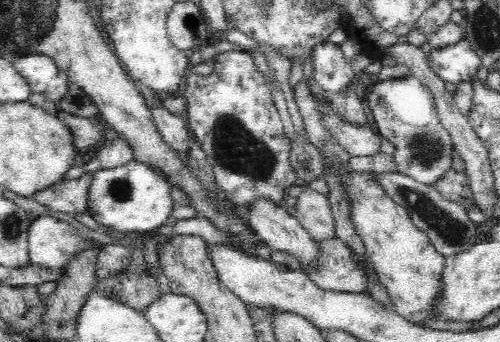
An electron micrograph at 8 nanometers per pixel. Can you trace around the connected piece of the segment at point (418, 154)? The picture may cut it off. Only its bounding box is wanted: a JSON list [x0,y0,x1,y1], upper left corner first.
[368,75,454,187]

